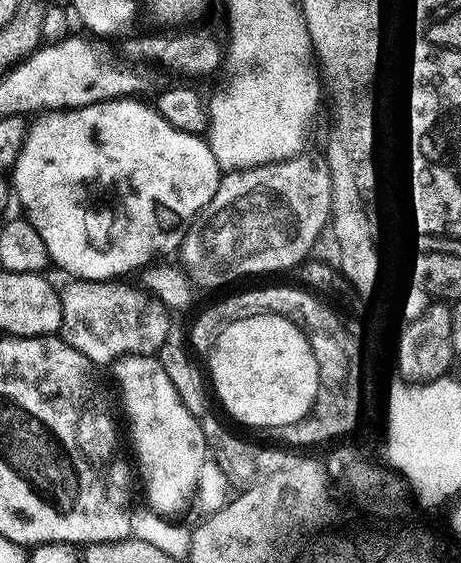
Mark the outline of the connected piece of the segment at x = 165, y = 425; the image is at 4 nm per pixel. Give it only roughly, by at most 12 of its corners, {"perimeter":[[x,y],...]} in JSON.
{"perimeter":[[160,358],[112,364],[135,471],[158,515],[197,493],[201,423]]}

